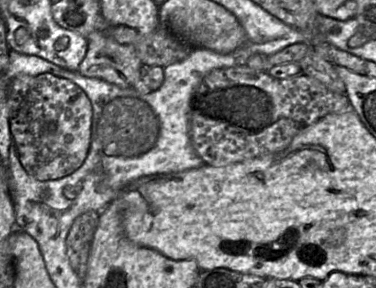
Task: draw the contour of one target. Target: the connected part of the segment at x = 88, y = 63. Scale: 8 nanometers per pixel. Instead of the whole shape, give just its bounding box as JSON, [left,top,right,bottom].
[77,31,142,88]

